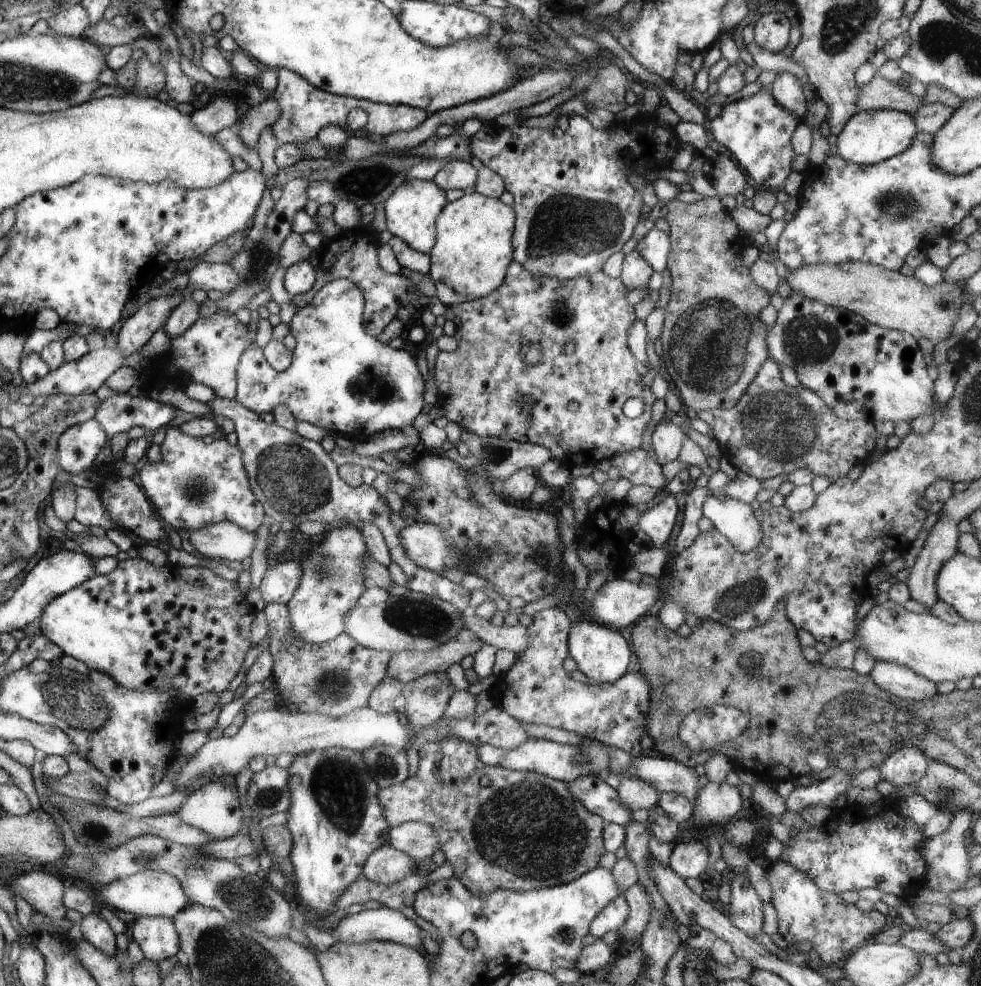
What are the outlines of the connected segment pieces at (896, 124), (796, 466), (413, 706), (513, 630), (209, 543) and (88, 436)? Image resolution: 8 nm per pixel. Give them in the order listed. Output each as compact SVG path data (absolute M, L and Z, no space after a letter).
M870 110L852 116L838 137L832 140L840 158L858 166L868 166L882 163L906 150L918 132L910 114L894 110Z
M770 358L760 366L758 374L734 407L699 412L697 418L710 424L713 438L721 447L722 457L736 469L762 481L796 470L812 470L815 476L826 476L836 482L848 475L852 467L865 465L876 448L877 431L874 424L862 420L838 418L820 396L804 386L788 386L782 379L779 365Z
M440 671L438 673L429 673L412 682L404 683L401 700L406 705L404 714L410 724L414 724L414 726L430 726L430 724L434 724L434 722L443 717L456 690L456 685L453 681L446 674L446 671Z
M468 610L460 612L464 618L464 629L471 630L488 645L517 654L528 644L526 626L494 626L490 621L479 618Z
M224 521L186 531L190 544L205 559L242 562L252 555L256 544L256 534L234 522Z
M89 419L68 428L58 442L58 464L70 475L92 468L100 450L108 444L108 436L100 422Z

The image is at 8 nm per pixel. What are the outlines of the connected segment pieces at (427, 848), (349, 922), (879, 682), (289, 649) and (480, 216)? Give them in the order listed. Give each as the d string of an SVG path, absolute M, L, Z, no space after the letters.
M409 821L398 827L391 827L387 843L392 848L408 854L414 863L432 857L440 849L438 836L431 824Z
M383 906L376 910L361 911L338 922L333 935L337 942L366 942L380 940L422 950L420 927L412 918Z
M876 662L869 675L878 688L906 701L922 701L937 694L936 683L900 664Z
M268 603L264 614L270 626L268 650L274 658L269 686L280 696L280 712L346 716L354 709L368 707L372 690L388 675L392 652L364 647L346 634L325 644L309 644L294 636L286 604Z
M466 191L462 198L450 202L439 215L438 240L430 252L431 266L427 274L436 285L436 299L450 307L488 297L499 288L513 260L515 222L514 208L478 192Z

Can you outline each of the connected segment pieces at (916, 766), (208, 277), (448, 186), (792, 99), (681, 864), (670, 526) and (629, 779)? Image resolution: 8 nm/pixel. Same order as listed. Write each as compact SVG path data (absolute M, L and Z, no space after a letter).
M914 746L902 747L893 751L880 764L880 780L902 787L915 784L927 772L929 759L920 748Z
M200 260L200 263L196 264L187 274L190 282L186 292L190 295L195 290L202 290L206 293L210 290L228 293L244 282L229 264L210 264L203 260Z
M449 161L438 171L432 182L440 190L465 190L476 186L478 170L469 161Z
M780 72L769 87L774 100L802 120L807 112L807 100L800 80L792 73Z
M676 842L670 856L670 869L684 880L697 878L706 872L709 856L704 842Z
M668 494L660 502L644 510L634 528L643 531L654 547L664 547L672 536L676 520L678 520L678 502L674 495Z
M622 776L617 794L622 806L626 806L630 812L633 812L657 806L661 793L650 784L642 782L638 776Z

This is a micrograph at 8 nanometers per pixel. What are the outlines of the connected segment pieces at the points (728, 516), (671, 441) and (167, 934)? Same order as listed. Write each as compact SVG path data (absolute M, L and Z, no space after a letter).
M711 494L706 498L703 504L703 517L708 518L708 520L712 522L713 527L732 543L732 546L734 546L736 550L742 552L742 554L746 554L746 552L758 548L760 542L762 542L762 538L764 538L762 526L760 526L760 522L756 520L751 506L747 503L742 503L735 499L721 502Z
M667 417L660 420L652 434L651 446L656 453L657 462L662 466L677 460L686 438L680 426L672 424Z
M142 916L130 924L131 941L138 943L147 960L160 962L180 956L180 938L172 920L167 916Z

